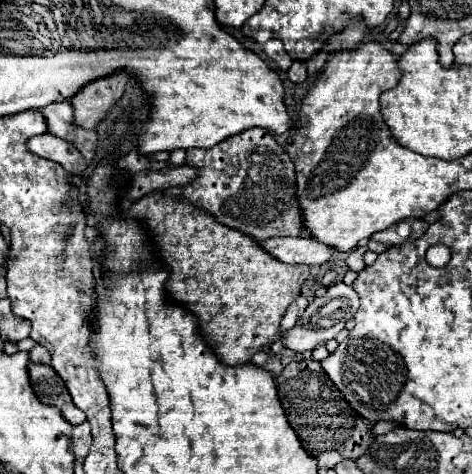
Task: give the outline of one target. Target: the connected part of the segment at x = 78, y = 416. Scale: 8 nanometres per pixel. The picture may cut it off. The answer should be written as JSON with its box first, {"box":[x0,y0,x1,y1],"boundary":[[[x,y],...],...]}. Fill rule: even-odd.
{"box":[29,363,85,425],"boundary":[[[29,363],[29,379],[37,399],[45,405],[57,407],[61,415],[65,417],[65,421],[69,421],[71,425],[79,425],[85,421],[85,413],[73,405],[71,395],[67,393],[67,387],[63,385],[63,379],[55,375],[53,367]]]}

